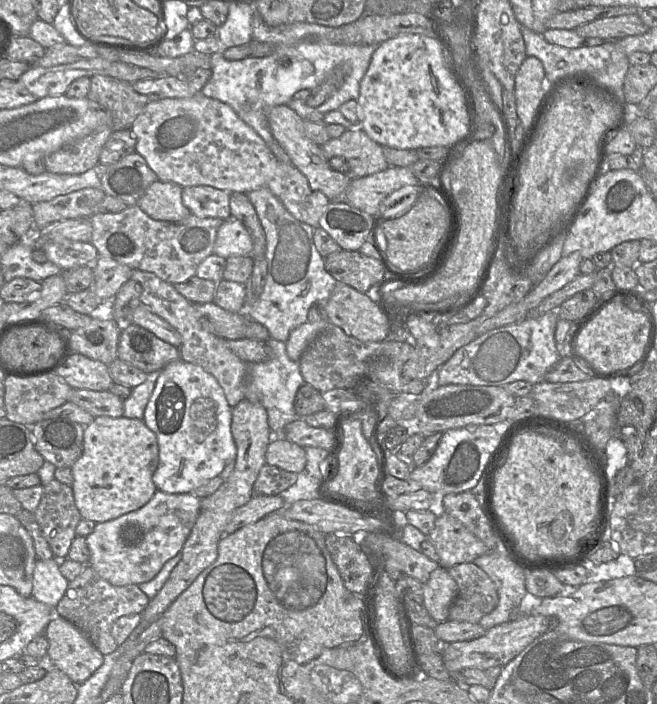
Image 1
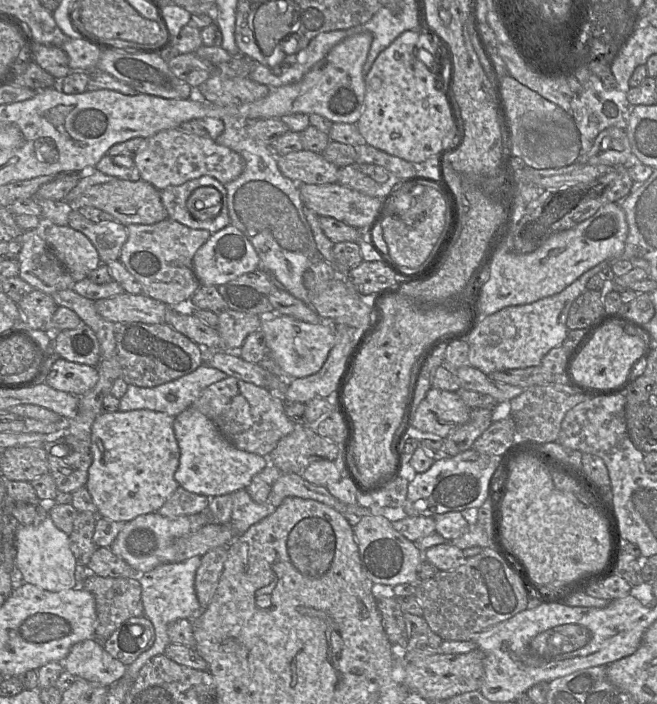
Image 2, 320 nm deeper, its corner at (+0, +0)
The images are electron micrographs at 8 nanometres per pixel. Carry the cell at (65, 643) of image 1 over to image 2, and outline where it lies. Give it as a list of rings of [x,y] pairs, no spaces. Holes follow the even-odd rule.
[[[95,638],[74,644],[67,656],[59,662],[64,671],[76,678],[107,687],[127,673],[127,666],[112,657]]]

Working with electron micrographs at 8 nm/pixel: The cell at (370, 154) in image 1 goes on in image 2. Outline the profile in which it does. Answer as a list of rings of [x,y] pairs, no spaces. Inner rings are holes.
[[[301,150],[276,157],[281,173],[298,185],[325,185],[338,181],[339,168],[320,153]]]

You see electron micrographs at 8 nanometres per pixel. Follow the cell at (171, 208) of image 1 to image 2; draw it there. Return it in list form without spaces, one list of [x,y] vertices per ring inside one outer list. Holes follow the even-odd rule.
[[[113,180],[97,184],[83,191],[72,203],[73,210],[90,206],[110,214],[114,220],[128,226],[130,224],[149,225],[168,218],[168,212],[161,202],[160,191],[142,181]]]

